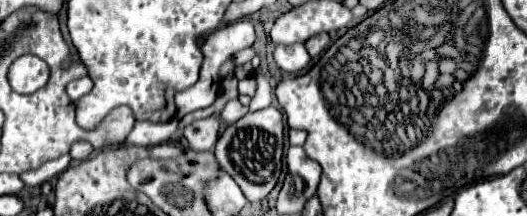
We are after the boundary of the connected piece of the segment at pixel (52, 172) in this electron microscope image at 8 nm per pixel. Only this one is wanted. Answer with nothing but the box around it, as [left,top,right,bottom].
[20,154,72,186]

